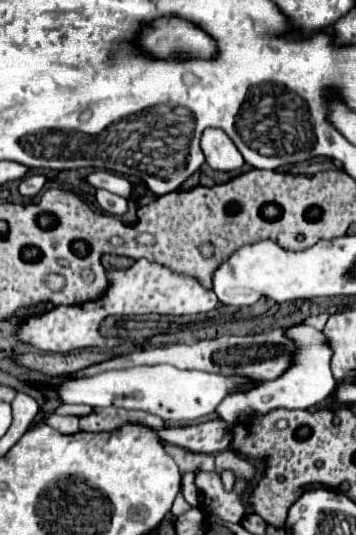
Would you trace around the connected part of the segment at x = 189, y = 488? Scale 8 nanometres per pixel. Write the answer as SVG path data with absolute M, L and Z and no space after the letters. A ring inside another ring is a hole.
M185 472L181 476L181 494L187 500L187 504L201 506L201 496L199 496L199 488L195 486L195 474L193 472Z

